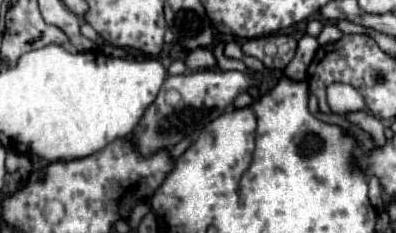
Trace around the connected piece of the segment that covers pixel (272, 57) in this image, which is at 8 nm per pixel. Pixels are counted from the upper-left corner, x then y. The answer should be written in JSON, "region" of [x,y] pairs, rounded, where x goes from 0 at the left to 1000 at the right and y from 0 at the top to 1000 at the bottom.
{"region":[[[662,155],[616,172],[611,215],[652,249],[672,292],[722,292],[747,232],[747,172],[732,155]]]}

